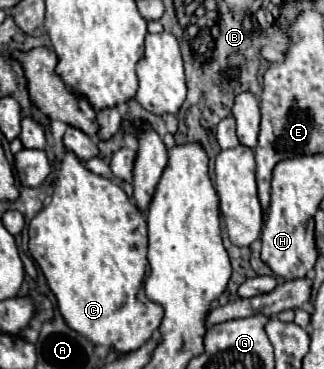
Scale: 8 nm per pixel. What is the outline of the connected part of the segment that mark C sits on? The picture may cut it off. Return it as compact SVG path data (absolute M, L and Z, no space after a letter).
M66 151L60 169L56 171L56 185L50 203L28 225L28 251L40 265L52 293L58 299L58 309L66 323L96 345L110 345L120 353L130 353L142 347L160 327L164 309L144 295L146 277L146 217L128 199L122 187L110 179L92 173L84 161L72 151Z

